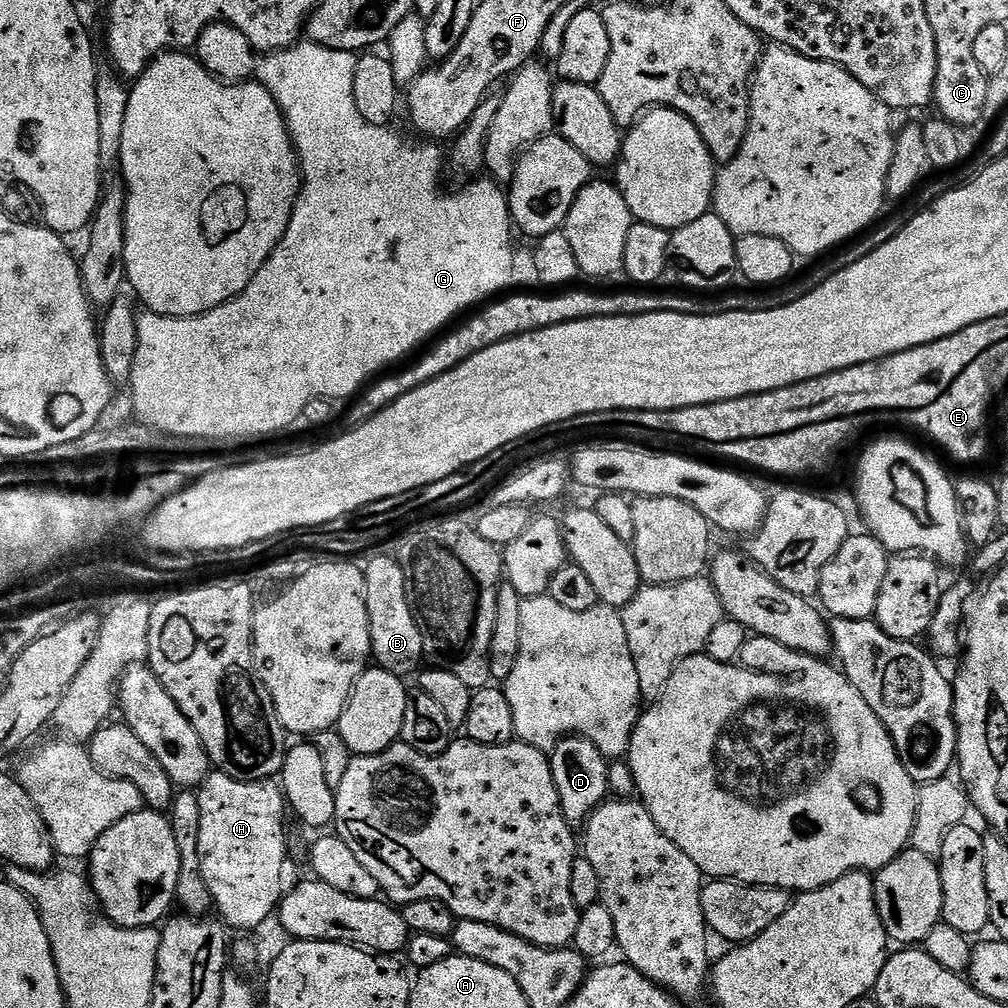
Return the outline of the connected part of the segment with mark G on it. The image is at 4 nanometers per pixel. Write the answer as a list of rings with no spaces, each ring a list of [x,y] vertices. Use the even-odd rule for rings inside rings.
[[[297,42],[291,48],[270,52],[257,59],[255,79],[263,88],[270,90],[278,102],[284,120],[288,123],[288,133],[292,135],[296,156],[300,159],[300,197],[292,211],[290,226],[286,226],[286,234],[282,234],[282,242],[278,242],[262,270],[254,274],[250,286],[246,286],[242,294],[230,298],[222,306],[214,306],[214,310],[200,316],[160,316],[157,312],[149,311],[137,315],[137,354],[134,356],[130,389],[132,408],[140,415],[136,415],[139,423],[148,425],[157,433],[185,436],[188,440],[252,440],[255,436],[272,436],[291,424],[295,425],[302,410],[306,410],[306,402],[339,402],[347,396],[355,397],[373,377],[387,369],[384,368],[387,364],[402,359],[407,352],[415,353],[415,348],[427,336],[435,337],[441,329],[457,319],[455,316],[459,312],[467,313],[507,289],[504,287],[511,282],[512,271],[516,268],[516,252],[512,249],[514,225],[505,189],[491,178],[476,178],[465,183],[468,185],[461,192],[443,192],[440,179],[446,175],[446,152],[436,145],[439,143],[428,138],[403,140],[398,133],[391,132],[391,127],[374,126],[366,122],[362,114],[358,114],[358,106],[354,102],[356,61],[357,57],[353,53],[330,50],[311,42]]]

